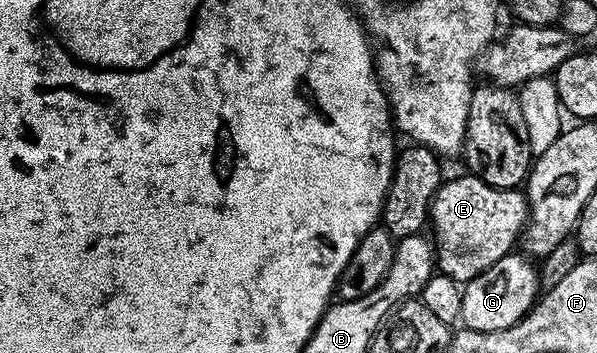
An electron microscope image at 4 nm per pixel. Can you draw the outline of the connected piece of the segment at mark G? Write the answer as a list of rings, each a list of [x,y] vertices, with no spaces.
[[[515,256],[501,258],[493,263],[493,267],[489,267],[489,271],[462,286],[461,321],[466,328],[473,331],[501,331],[513,327],[526,313],[531,312],[541,293],[539,274],[526,256]]]

